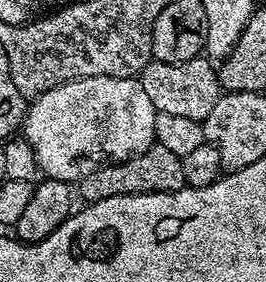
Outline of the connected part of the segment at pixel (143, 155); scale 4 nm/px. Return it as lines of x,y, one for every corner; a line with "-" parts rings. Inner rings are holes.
161,145
150,146
145,152
141,152
132,158
126,158
124,162
108,162
96,165
88,174
84,174
77,183
77,194
83,197
84,203
97,200
109,200
109,196
129,196
130,194
176,194
187,186
185,180
185,168
183,160
178,158
169,148

